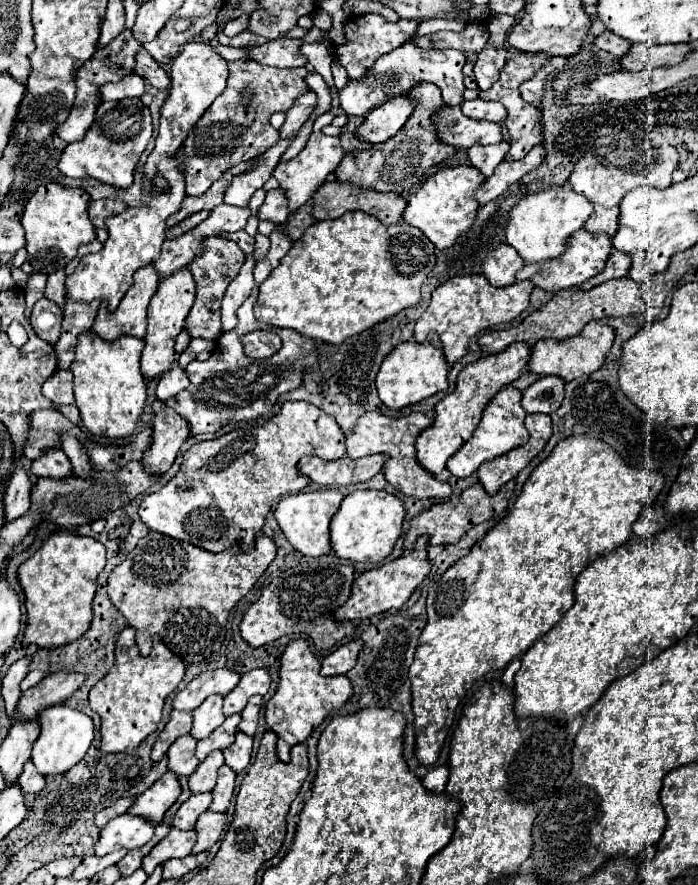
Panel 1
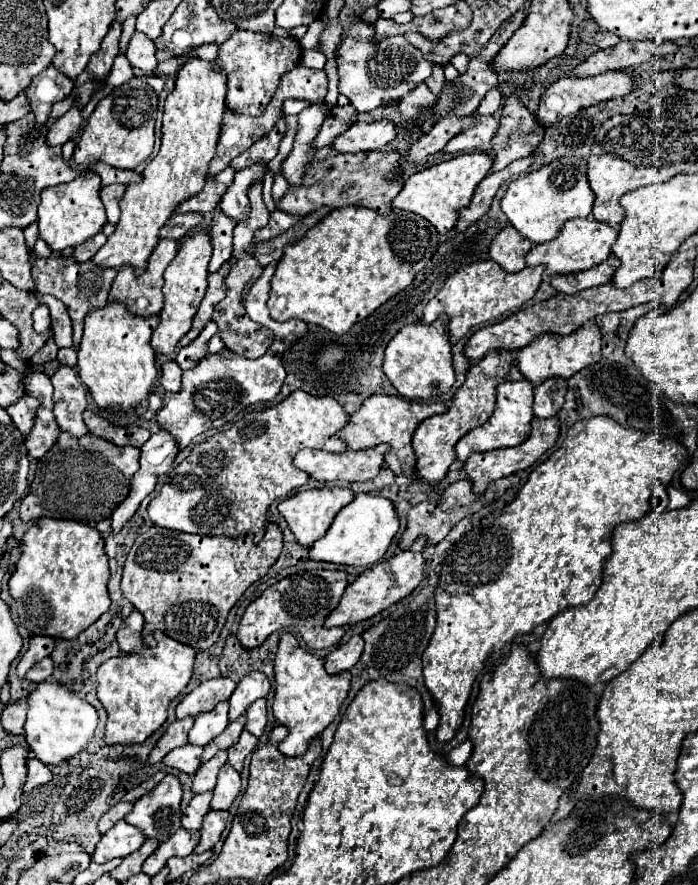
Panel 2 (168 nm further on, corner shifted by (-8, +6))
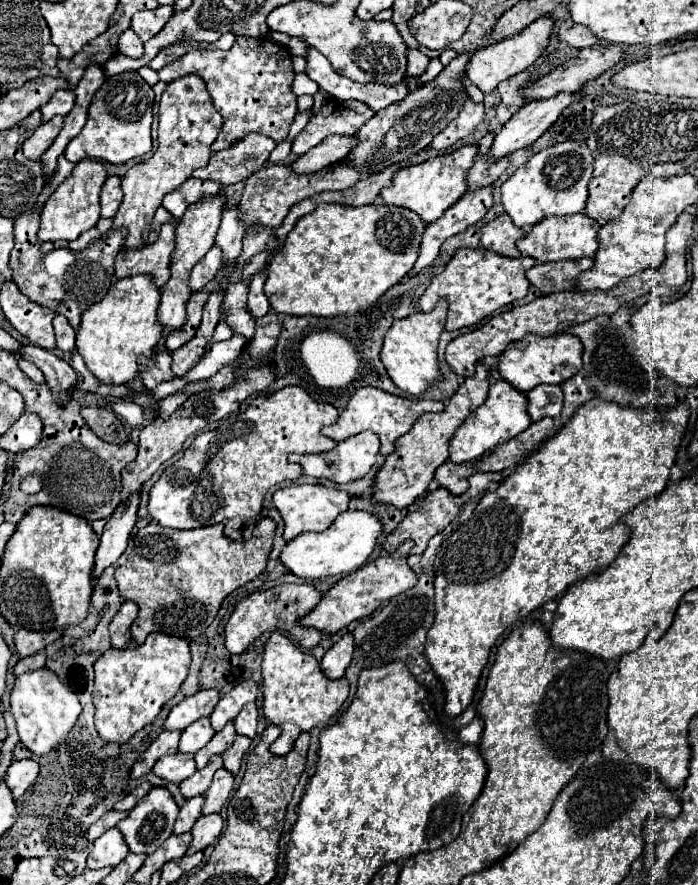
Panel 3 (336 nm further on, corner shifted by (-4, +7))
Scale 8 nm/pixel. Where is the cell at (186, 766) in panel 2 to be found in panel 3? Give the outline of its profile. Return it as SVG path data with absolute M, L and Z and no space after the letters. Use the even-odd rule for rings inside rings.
M175 752L173 756L163 756L153 766L153 772L157 776L165 778L167 782L175 782L175 784L189 778L195 770L197 770L197 766L195 766L193 754L181 754L181 752Z

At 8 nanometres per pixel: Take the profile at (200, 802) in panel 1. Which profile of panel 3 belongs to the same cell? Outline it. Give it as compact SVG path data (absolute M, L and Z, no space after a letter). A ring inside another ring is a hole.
M193 796L193 798L185 800L185 804L181 806L181 812L179 812L179 818L175 822L175 830L173 830L175 834L183 834L183 832L189 832L193 828L193 824L201 816L203 802L205 802L203 796Z

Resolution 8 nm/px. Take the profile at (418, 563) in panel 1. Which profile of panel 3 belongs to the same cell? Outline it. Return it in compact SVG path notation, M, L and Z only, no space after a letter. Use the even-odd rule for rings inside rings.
M413 540L403 542L397 548L397 552L393 552L393 556L381 556L381 558L365 564L363 568L343 576L329 592L325 592L325 596L321 598L321 604L317 604L313 608L313 612L309 612L309 616L301 618L299 622L303 626L317 628L325 634L335 634L341 628L349 626L351 622L361 620L365 616L371 616L379 606L383 606L391 598L395 598L397 594L413 588L417 584L417 576L413 574L413 570L407 564L411 546L413 546Z

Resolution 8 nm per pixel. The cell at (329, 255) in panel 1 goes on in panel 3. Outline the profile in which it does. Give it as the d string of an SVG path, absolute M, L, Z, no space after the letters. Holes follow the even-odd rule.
M319 204L309 216L303 216L287 242L277 250L267 266L265 294L271 308L277 314L291 316L317 316L337 318L353 316L373 304L391 286L399 284L417 260L417 252L423 240L425 222L407 208L399 206L343 206L343 204Z

